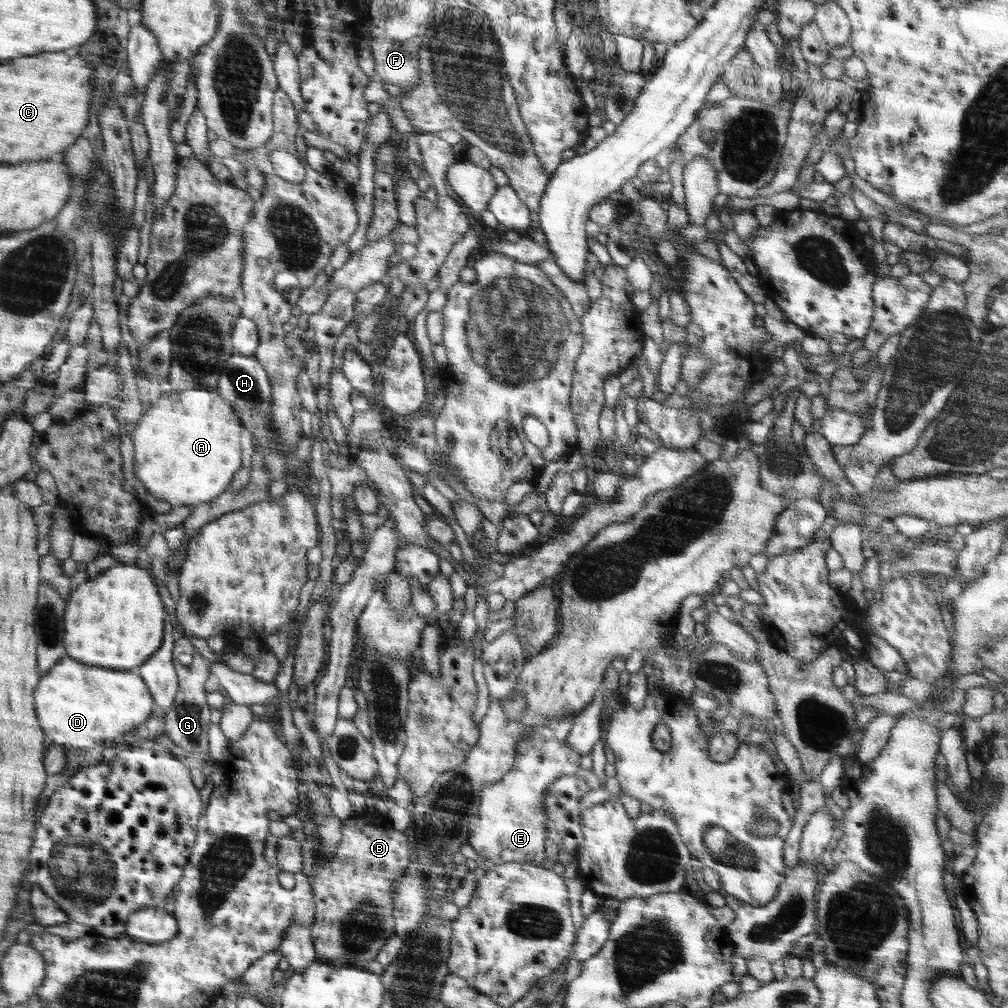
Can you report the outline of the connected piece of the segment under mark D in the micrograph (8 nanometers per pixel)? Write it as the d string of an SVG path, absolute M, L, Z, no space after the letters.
M70 657L61 659L58 661L46 674L43 676L42 682L39 683L38 690L36 692L36 712L40 712L40 722L42 722L43 732L47 733L50 744L61 746L63 749L65 746L76 749L86 749L95 746L105 745L106 742L112 741L116 738L130 737L139 724L144 723L155 712L155 700L151 695L151 691L148 688L146 681L140 676L140 673L134 669L128 671L120 671L119 669L104 668L94 665L86 664L82 661L72 659Z

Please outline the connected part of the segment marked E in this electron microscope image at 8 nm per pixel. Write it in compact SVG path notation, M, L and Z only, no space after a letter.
M573 716L563 720L550 720L535 733L527 732L523 743L517 744L513 768L501 780L481 788L480 807L478 816L467 826L467 836L472 848L495 865L504 863L522 863L540 865L545 860L546 842L546 811L542 807L545 793L565 775L577 775L580 772L581 754L575 752L568 744L567 739L572 729Z

